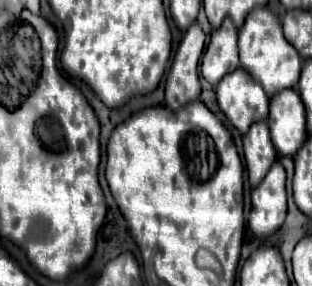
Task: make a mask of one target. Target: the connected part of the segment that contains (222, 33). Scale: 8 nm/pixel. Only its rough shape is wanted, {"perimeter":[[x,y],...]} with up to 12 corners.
{"perimeter":[[230,18],[212,32],[202,76],[216,86],[238,68],[238,30]]}

